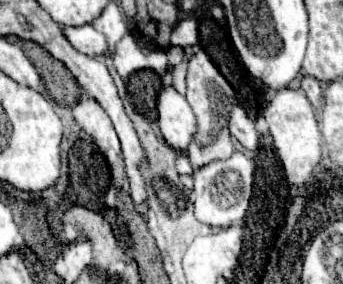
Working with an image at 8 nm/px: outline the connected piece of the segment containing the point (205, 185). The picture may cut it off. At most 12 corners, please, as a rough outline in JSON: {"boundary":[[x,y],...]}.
{"boundary":[[242,152],[194,170],[196,218],[244,220],[254,160]]}

